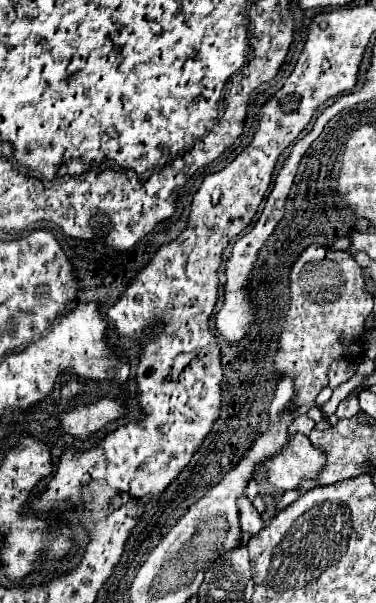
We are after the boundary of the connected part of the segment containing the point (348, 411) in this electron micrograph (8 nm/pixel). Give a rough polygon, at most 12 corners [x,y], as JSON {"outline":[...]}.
{"outline":[[351,393],[338,406],[339,419],[360,411],[358,393]]}

